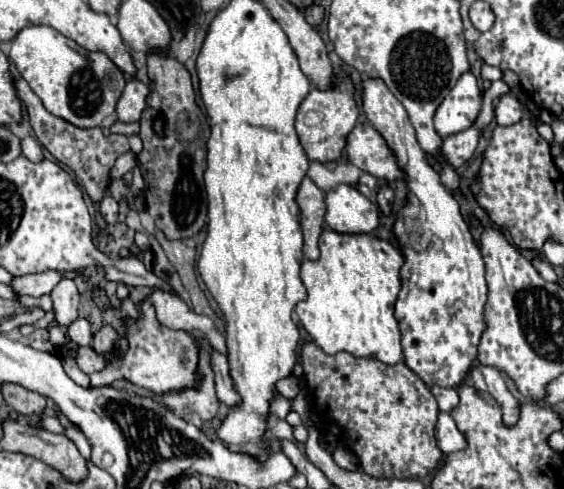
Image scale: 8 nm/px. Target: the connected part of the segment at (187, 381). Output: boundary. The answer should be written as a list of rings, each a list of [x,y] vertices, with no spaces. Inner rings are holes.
[[[144,301],[140,307],[138,319],[124,319],[126,331],[118,333],[110,325],[104,325],[92,341],[94,351],[102,353],[106,357],[106,365],[100,373],[90,375],[92,387],[110,385],[116,379],[126,379],[138,387],[144,387],[156,395],[164,395],[170,391],[184,391],[184,389],[196,389],[200,385],[198,375],[198,343],[192,333],[188,331],[172,331],[166,325],[158,323],[156,311],[150,301]],[[118,337],[124,337],[128,341],[126,351],[116,349]]]

